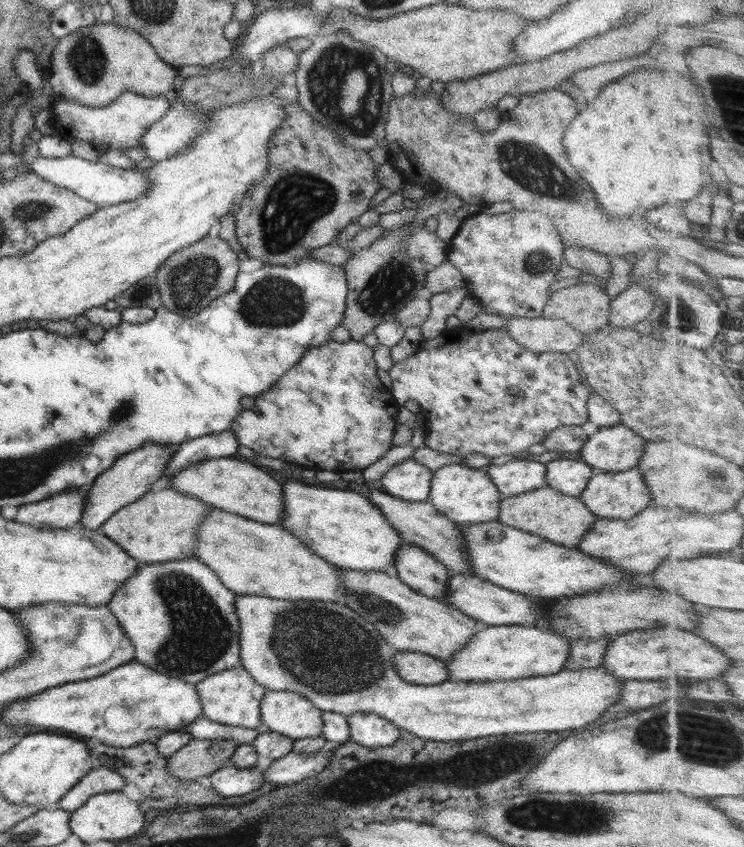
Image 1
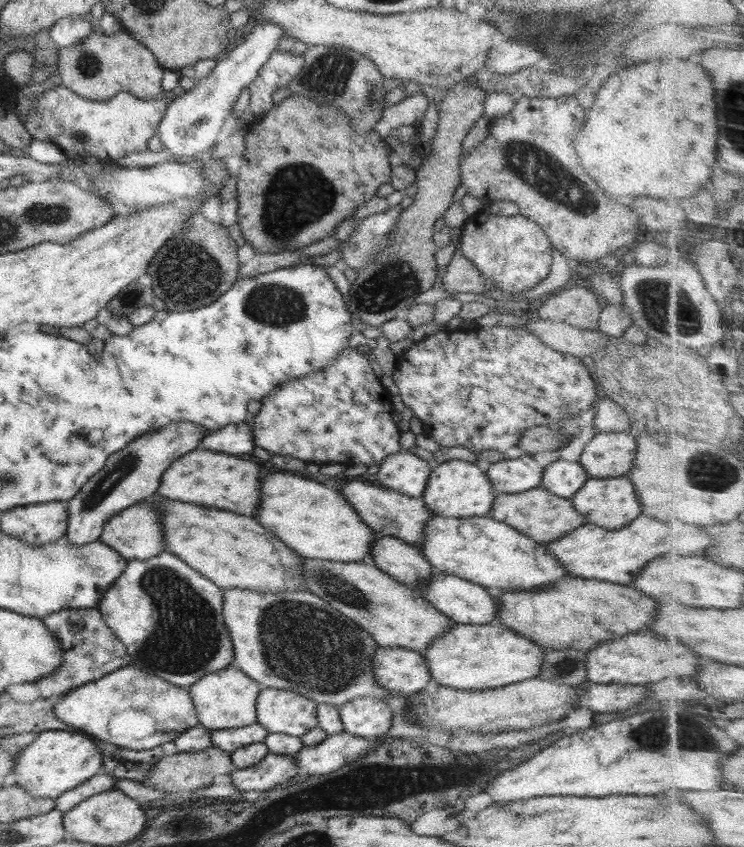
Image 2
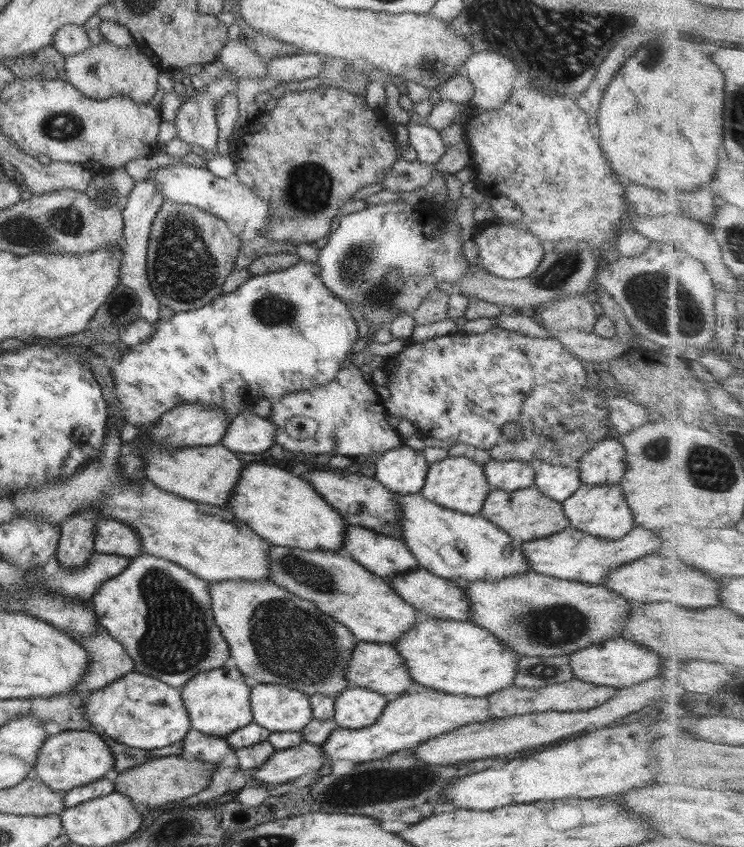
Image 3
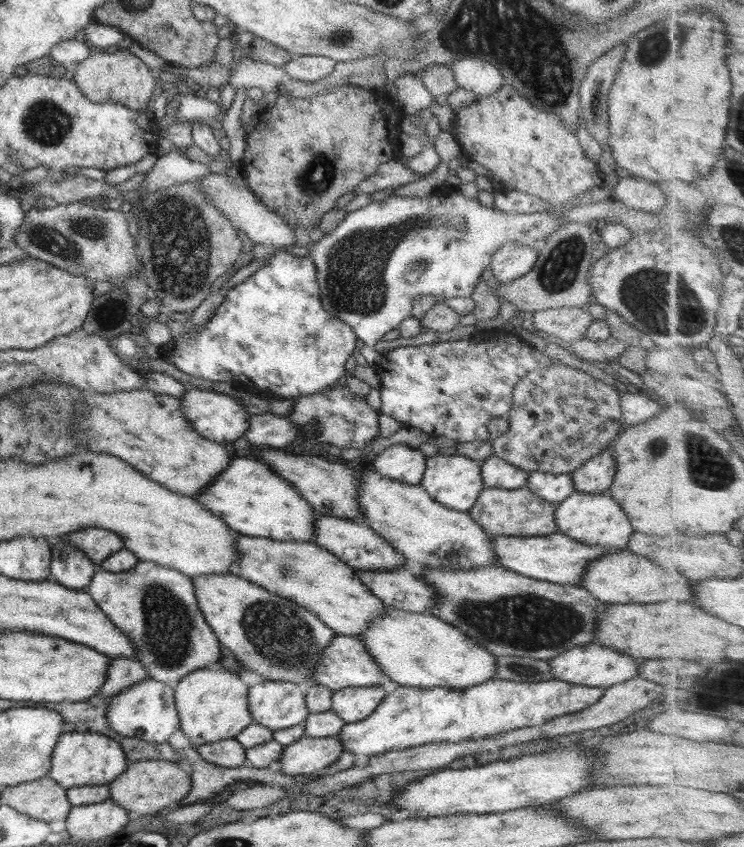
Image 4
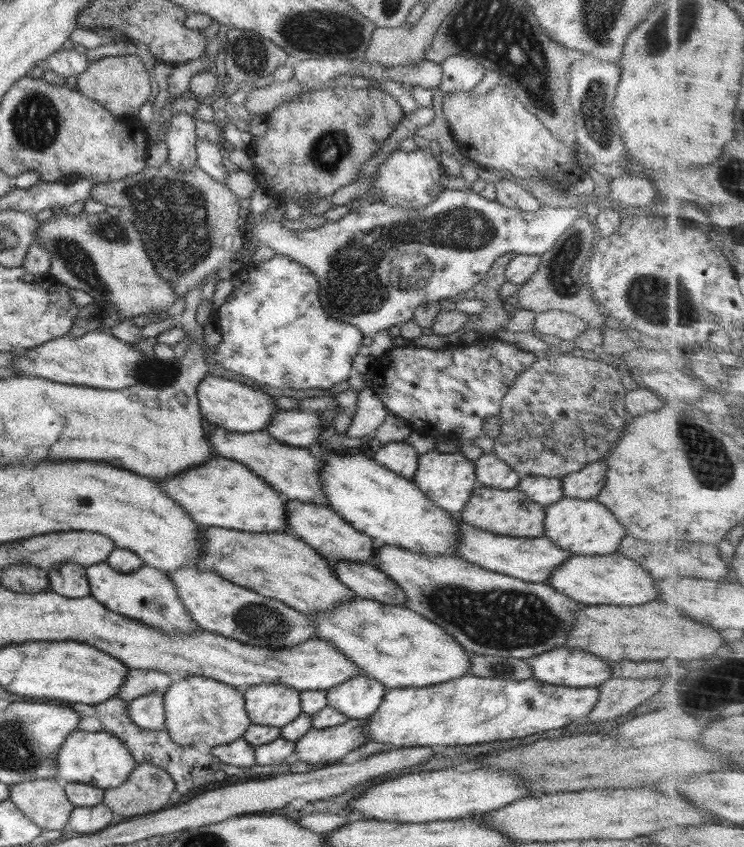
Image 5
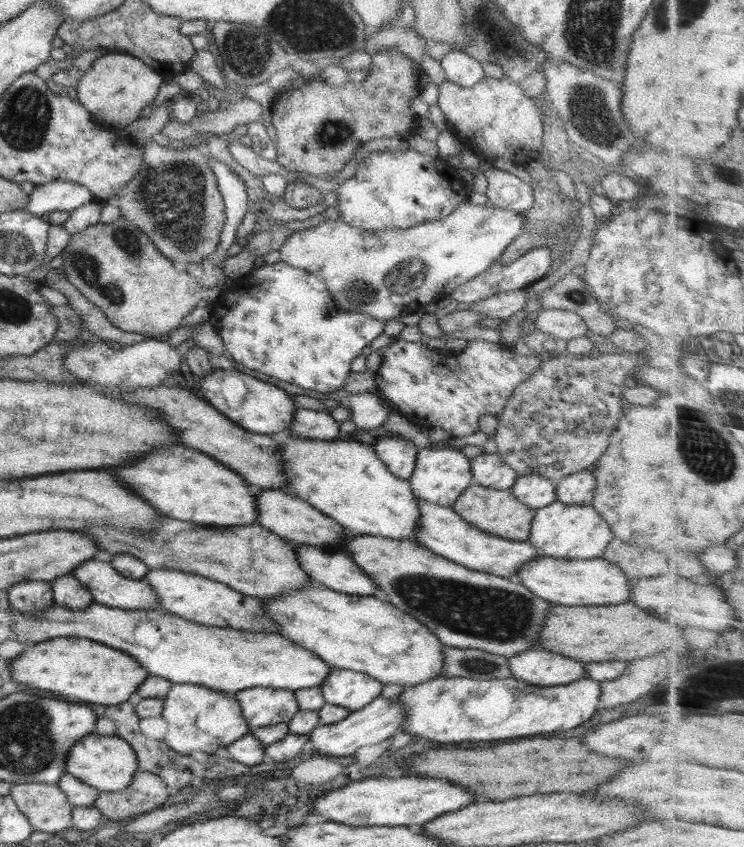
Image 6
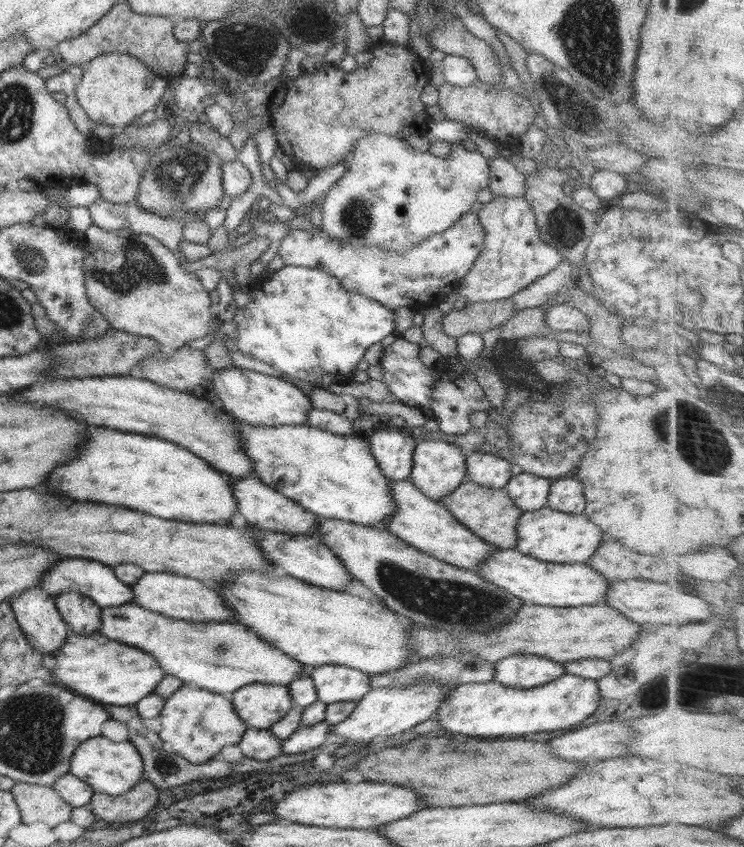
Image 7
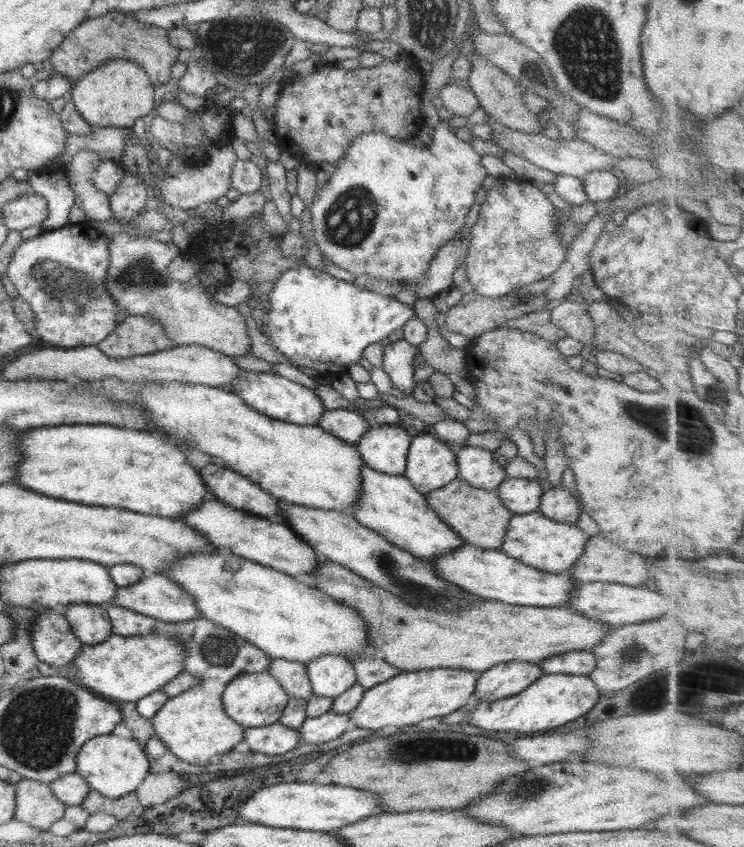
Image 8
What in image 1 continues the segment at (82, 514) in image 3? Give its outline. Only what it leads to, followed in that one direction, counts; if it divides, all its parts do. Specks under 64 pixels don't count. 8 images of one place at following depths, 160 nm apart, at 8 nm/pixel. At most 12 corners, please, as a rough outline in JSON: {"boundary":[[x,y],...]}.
{"boundary":[[167,444],[116,457],[91,484],[78,525],[99,530],[151,490],[169,466]]}

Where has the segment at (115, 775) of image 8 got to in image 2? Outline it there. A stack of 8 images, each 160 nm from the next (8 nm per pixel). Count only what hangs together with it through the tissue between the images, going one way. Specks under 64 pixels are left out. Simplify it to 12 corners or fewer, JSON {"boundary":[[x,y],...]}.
{"boundary":[[48,730],[20,750],[12,774],[55,799],[101,773],[86,734]]}

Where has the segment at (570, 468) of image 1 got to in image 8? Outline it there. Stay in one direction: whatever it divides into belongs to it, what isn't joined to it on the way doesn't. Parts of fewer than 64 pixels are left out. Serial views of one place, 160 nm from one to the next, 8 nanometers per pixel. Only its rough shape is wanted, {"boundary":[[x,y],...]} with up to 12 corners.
{"boundary":[[506,478],[496,494],[510,513],[537,510],[546,489],[538,478]]}

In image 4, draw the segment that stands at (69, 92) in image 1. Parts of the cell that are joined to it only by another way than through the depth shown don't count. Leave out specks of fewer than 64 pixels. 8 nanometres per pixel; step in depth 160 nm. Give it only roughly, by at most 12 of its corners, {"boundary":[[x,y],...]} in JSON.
{"boundary":[[128,49],[69,75],[88,100],[147,109],[156,74]]}

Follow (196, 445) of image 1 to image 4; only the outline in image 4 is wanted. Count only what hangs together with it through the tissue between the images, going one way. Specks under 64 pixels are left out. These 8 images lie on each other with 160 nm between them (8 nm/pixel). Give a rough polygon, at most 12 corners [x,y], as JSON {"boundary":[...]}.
{"boundary":[[249,415],[252,445],[282,450],[299,429],[288,417]]}

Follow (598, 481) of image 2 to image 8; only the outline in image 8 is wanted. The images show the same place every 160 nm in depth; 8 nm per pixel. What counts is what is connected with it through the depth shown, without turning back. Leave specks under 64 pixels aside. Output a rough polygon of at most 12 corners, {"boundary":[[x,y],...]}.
{"boundary":[[538,510],[513,515],[498,550],[561,573],[590,538]]}

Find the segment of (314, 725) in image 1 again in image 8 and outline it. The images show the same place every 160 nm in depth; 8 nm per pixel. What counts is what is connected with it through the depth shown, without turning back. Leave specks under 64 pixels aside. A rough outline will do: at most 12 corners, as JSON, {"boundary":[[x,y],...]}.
{"boundary":[[266,671],[236,676],[221,697],[244,728],[278,723],[289,701]]}

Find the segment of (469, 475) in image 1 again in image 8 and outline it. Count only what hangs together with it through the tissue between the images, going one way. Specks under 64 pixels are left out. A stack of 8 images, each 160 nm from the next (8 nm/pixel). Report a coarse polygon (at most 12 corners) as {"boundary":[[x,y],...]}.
{"boundary":[[411,439],[403,474],[423,495],[459,476],[455,448]]}

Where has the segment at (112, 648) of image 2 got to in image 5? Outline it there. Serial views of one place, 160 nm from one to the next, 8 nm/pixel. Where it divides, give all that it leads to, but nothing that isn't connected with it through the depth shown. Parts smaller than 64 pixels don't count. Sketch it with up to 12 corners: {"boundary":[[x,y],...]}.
{"boundary":[[130,668],[117,696],[129,703],[145,694],[164,694],[170,675]]}

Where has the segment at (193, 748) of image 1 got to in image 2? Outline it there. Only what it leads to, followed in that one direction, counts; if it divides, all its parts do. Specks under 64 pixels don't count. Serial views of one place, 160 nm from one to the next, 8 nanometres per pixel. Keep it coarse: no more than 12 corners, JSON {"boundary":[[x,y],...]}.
{"boundary":[[214,746],[160,758],[154,789],[194,794],[228,774],[230,754]]}

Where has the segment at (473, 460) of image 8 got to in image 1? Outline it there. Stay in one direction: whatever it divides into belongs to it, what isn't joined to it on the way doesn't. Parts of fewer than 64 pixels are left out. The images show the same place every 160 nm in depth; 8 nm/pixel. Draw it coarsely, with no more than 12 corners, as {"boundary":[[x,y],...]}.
{"boundary":[[514,459],[486,473],[502,496],[546,486],[546,465]]}

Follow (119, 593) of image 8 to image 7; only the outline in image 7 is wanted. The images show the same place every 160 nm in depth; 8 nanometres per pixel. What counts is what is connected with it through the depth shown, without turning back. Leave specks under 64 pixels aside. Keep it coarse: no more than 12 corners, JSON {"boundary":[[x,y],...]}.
{"boundary":[[145,572],[138,606],[178,620],[234,622],[216,586]]}

